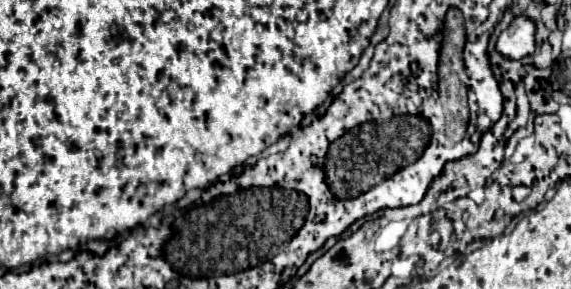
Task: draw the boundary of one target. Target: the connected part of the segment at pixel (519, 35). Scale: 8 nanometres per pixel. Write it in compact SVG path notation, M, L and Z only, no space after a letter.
M515 17L511 25L501 31L497 45L497 53L507 59L523 59L535 51L535 25L527 17Z

